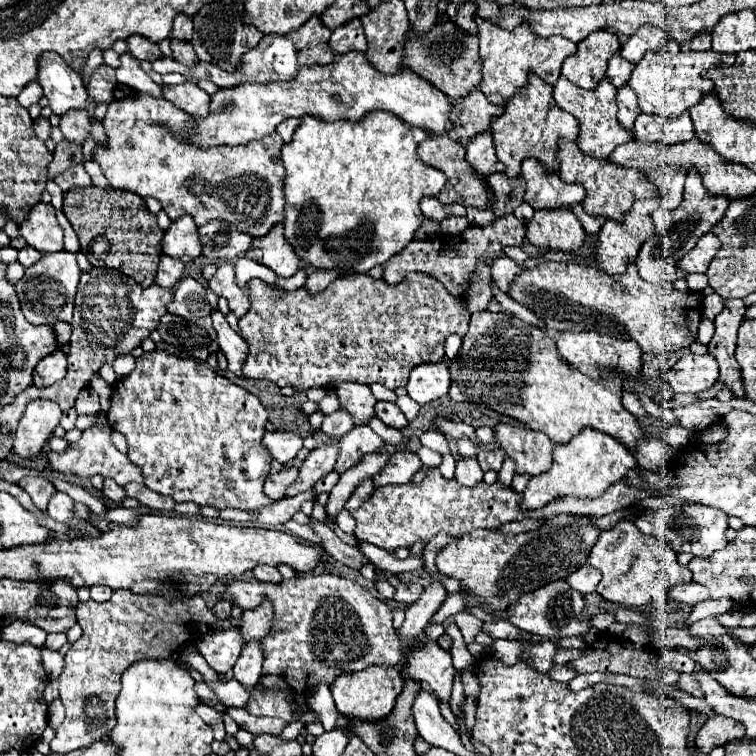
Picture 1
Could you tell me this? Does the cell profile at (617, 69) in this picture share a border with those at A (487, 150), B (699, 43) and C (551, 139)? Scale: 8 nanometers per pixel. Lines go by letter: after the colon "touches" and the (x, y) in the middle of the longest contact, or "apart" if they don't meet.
A: apart
B: apart
C: apart

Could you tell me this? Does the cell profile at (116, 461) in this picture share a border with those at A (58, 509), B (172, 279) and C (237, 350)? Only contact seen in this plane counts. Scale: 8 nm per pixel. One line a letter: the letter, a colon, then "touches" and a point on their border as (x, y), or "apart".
A: apart
B: apart
C: apart

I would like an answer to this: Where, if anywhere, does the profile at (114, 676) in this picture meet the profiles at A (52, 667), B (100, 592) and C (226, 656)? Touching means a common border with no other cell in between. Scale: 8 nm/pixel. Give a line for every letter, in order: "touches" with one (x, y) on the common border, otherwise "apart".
A: touches (63, 667)
B: touches (103, 601)
C: touches (212, 630)

